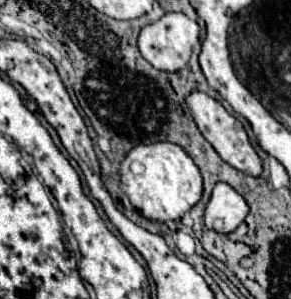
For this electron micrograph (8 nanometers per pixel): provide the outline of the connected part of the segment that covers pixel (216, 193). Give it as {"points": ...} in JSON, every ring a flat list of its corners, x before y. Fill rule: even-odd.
{"points":[[216,183,204,211,204,223,218,233,232,233,244,223,250,207,244,197,228,183]]}

